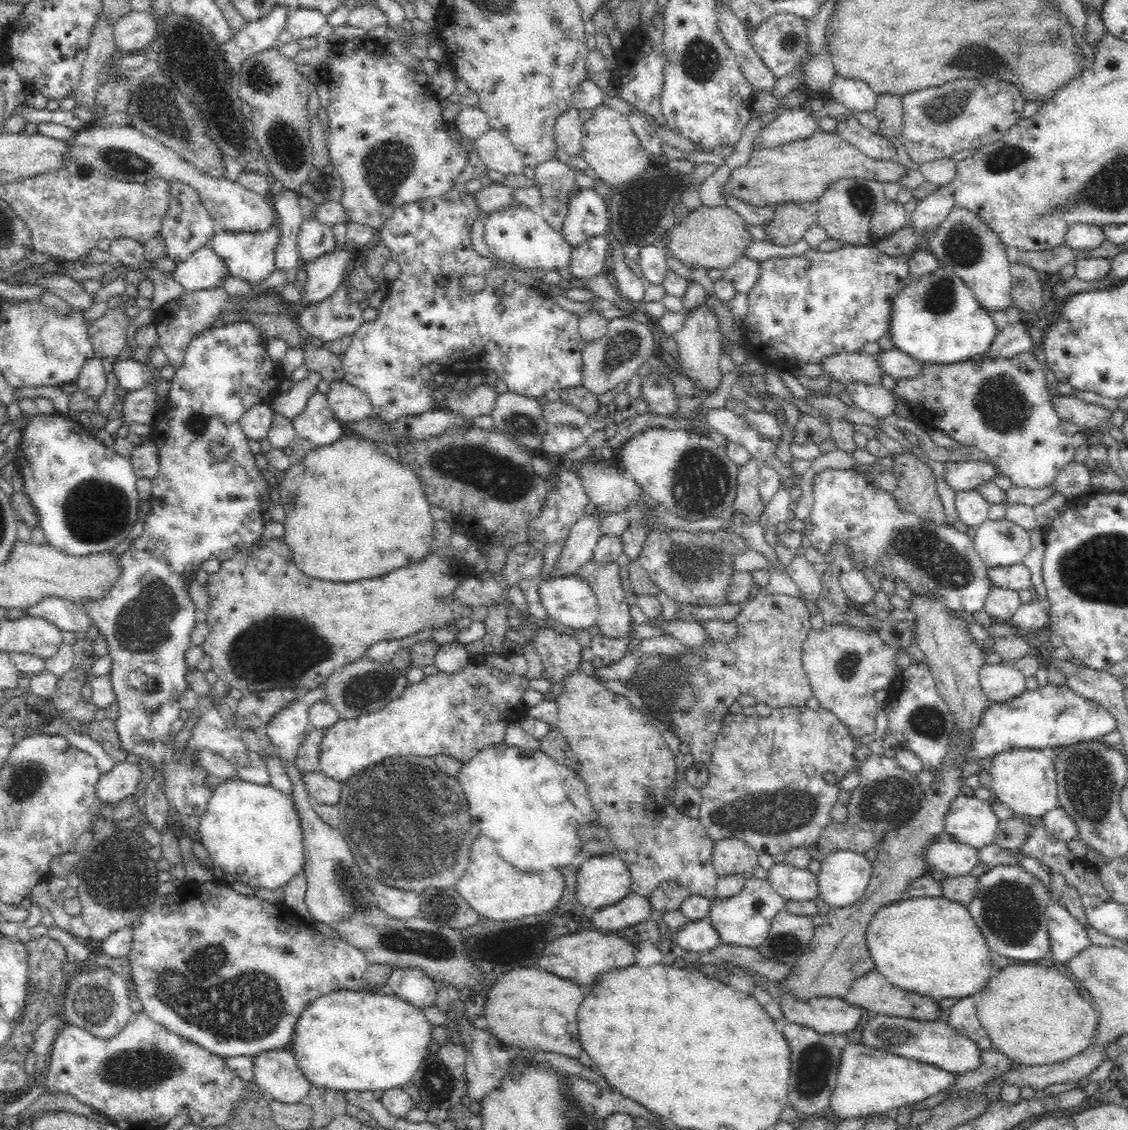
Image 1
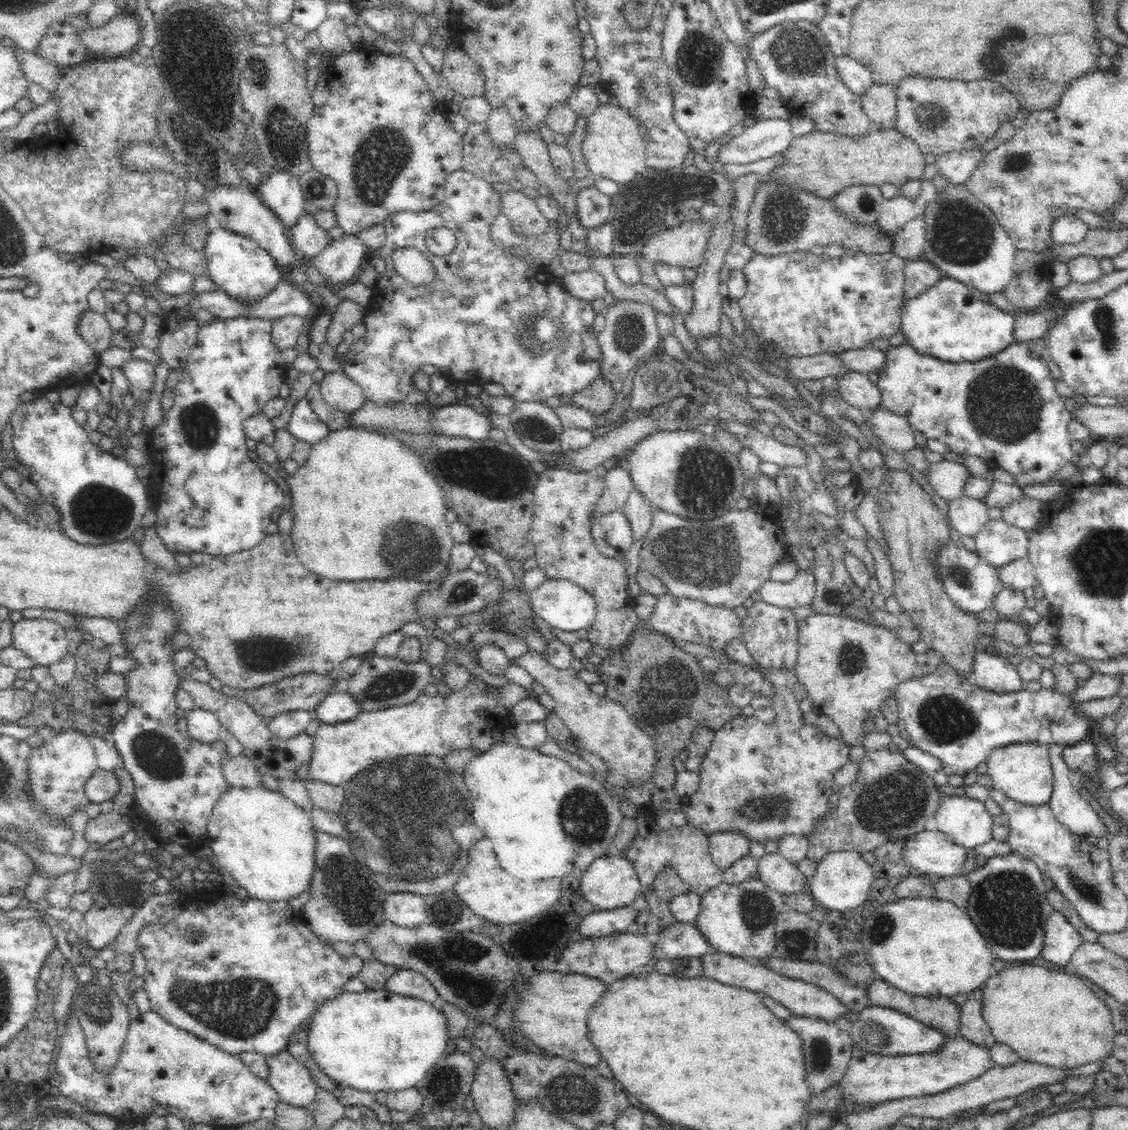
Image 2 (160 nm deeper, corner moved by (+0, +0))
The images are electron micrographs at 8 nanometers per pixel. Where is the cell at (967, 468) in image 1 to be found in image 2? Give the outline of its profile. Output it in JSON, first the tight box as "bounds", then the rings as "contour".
{"bounds":[922,459,971,502],"contour":[[[946,459],[932,462],[928,470],[922,473],[927,478],[931,489],[946,502],[956,500],[963,495],[964,482],[971,475],[962,464]]]}

